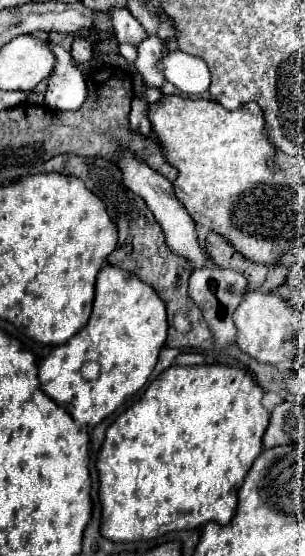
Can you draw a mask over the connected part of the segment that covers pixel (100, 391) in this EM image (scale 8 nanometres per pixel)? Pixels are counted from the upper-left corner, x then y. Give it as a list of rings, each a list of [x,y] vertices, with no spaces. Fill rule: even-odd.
[[[104,265],[96,277],[96,295],[88,323],[64,345],[52,348],[38,363],[40,389],[62,405],[76,423],[98,425],[132,397],[150,377],[158,353],[166,341],[166,305],[136,275]],[[96,361],[100,373],[92,381],[82,379],[84,363]]]

